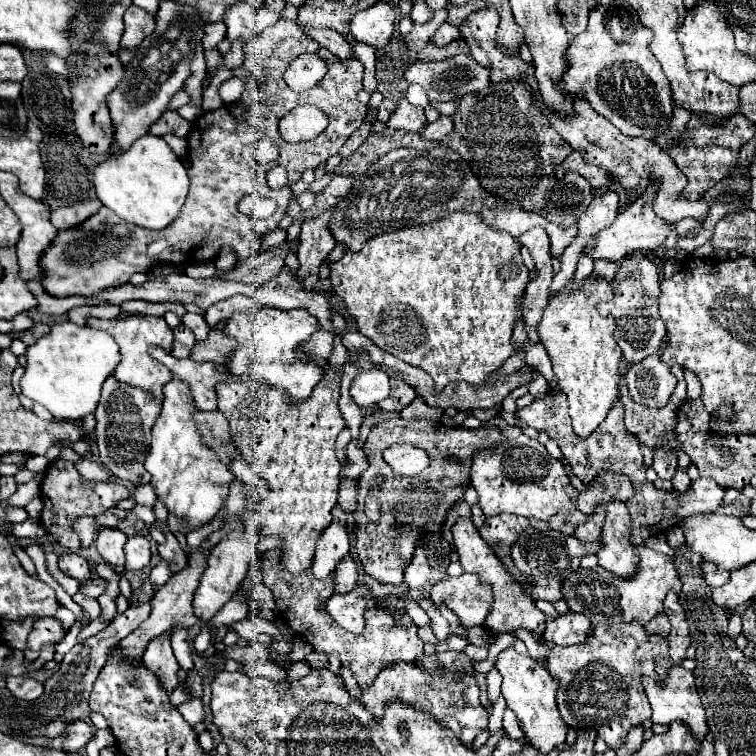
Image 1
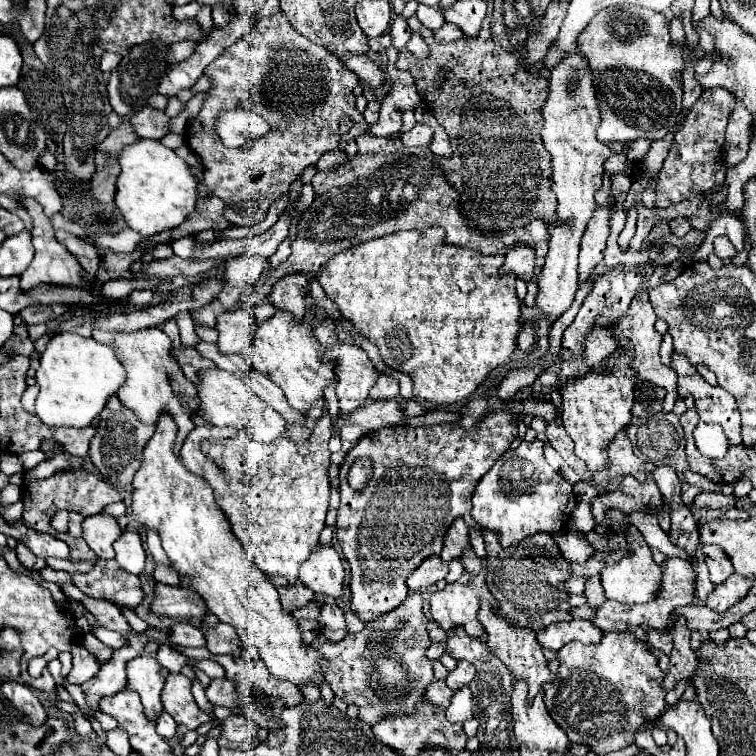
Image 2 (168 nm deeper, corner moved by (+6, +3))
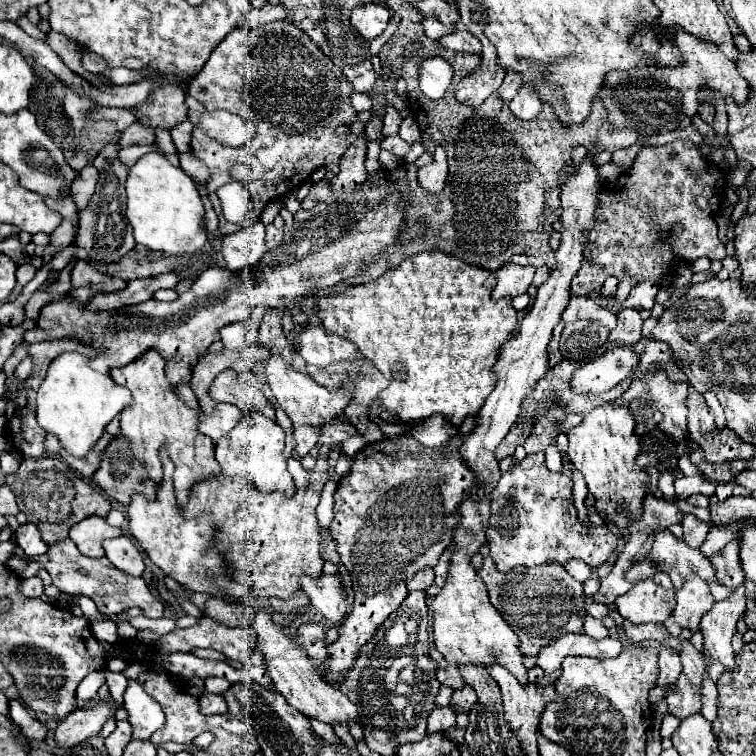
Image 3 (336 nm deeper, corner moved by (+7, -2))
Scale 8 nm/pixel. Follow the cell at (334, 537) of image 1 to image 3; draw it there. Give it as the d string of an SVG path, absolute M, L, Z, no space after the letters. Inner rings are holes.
M321 574L317 580L303 578L303 592L309 596L311 604L333 624L341 626L347 614L345 598L341 594L341 582L337 576Z

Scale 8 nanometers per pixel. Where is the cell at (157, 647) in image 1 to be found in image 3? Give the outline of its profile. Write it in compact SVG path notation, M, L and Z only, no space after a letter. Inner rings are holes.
M129 680L123 706L129 712L129 722L133 726L133 740L149 740L151 734L165 724L165 714L149 694L145 694L143 684Z

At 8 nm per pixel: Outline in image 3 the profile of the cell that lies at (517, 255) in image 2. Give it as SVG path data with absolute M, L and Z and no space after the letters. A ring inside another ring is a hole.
M505 264L497 270L497 286L493 288L493 298L505 298L505 296L519 296L525 294L527 288L533 282L535 268L533 266L517 266L517 264Z

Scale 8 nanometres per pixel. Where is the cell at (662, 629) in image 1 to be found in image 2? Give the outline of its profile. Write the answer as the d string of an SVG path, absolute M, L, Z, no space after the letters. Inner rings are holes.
M650 629L650 631L646 633L646 637L648 637L648 643L650 643L652 647L656 647L656 649L660 649L662 653L670 655L670 649L672 649L672 637L670 637L668 631Z

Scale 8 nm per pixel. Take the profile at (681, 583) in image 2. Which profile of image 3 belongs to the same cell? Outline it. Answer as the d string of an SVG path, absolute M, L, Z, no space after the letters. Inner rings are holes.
M697 574L687 576L683 588L677 590L677 606L671 618L665 622L667 630L673 636L679 636L683 628L689 628L691 632L699 632L699 622L703 614L711 610L713 604L715 598L711 596L705 580L701 580Z

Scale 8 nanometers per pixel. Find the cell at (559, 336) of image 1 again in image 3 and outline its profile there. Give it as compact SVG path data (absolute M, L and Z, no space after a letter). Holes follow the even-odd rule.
M607 402L595 408L583 418L583 422L577 428L567 432L567 438L569 438L567 454L575 464L575 468L583 474L589 494L595 498L593 508L597 510L599 516L603 516L605 522L613 522L619 528L623 540L629 540L629 524L643 514L643 500L649 492L649 474L645 468L637 466L635 462L637 456L641 454L641 442L639 442L639 436L635 434L635 422L629 414L629 406L615 406L613 402Z

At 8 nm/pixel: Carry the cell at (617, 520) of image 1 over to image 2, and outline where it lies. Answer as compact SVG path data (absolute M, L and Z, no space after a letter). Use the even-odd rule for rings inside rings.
M628 525L624 535L626 535L626 541L630 545L630 555L626 555L624 559L620 559L620 561L616 561L612 565L606 565L602 569L602 587L606 591L606 597L616 599L620 603L646 603L658 591L660 565L654 563L650 547L646 545L642 533L634 525Z

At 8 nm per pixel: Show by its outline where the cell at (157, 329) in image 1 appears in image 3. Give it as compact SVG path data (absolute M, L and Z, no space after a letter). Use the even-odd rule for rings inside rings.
M149 350L149 354L143 354L141 358L137 358L137 362L131 362L129 366L115 368L111 372L111 378L117 384L129 388L133 394L131 408L121 412L121 434L129 440L137 460L145 464L145 470L149 472L149 480L153 480L157 486L163 480L159 448L161 446L167 448L169 458L175 464L173 484L175 484L177 506L185 508L191 496L191 488L195 484L221 474L221 466L217 464L213 452L215 446L213 440L197 432L197 424L199 424L197 412L187 408L179 400L177 392L169 386L165 378L165 360L155 350Z

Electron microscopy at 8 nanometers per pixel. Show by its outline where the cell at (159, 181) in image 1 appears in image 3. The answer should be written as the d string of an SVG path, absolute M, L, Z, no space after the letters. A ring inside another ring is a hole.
M149 152L137 160L127 178L127 218L133 226L135 242L143 248L171 256L195 254L207 242L205 210L195 182L169 164L159 152Z

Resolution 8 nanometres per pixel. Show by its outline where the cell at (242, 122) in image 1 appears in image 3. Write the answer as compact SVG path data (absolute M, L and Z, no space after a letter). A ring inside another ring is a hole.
M289 20L267 22L259 28L237 26L217 44L203 70L189 84L189 94L203 102L207 110L223 108L255 122L257 126L257 136L241 148L223 146L199 128L195 128L191 136L191 152L211 172L207 190L217 190L225 182L231 182L229 170L233 164L245 162L247 166L253 166L253 176L243 180L251 194L251 210L241 222L229 222L223 214L223 204L217 200L222 235L249 226L261 216L267 202L283 198L287 190L293 192L315 168L339 162L345 146L349 146L349 142L353 142L353 138L363 130L349 100L351 92L353 90L343 72L333 62L327 62L319 46ZM339 124L349 124L351 134L335 134Z

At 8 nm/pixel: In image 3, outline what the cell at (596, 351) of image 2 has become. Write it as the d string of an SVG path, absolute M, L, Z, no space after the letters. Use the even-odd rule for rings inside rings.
M627 308L617 314L619 324L611 332L609 340L617 344L637 344L643 338L643 318L637 310Z

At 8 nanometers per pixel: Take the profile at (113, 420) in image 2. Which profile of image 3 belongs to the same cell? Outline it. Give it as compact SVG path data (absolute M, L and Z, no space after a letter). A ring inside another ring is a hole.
M123 436L113 440L109 444L109 448L105 450L105 458L103 458L99 470L93 474L93 482L107 494L107 498L117 500L123 506L129 506L133 494L143 494L147 500L155 500L155 490L153 490L155 484L149 482L149 476L147 476L143 464L139 460L135 460L135 456L129 448L129 442Z

